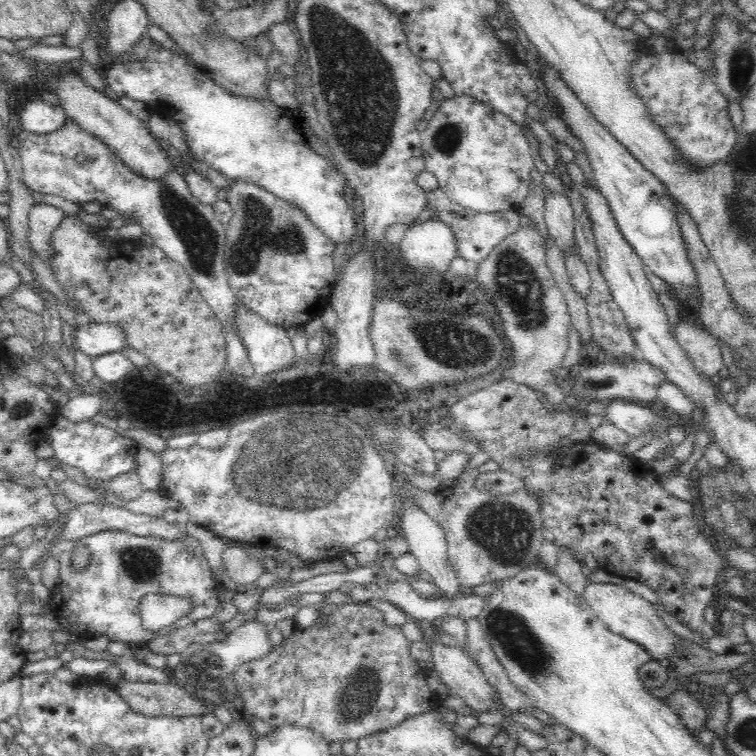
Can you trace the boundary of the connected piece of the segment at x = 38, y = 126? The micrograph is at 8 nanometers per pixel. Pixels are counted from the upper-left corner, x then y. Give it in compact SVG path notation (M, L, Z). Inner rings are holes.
M32 99L20 112L22 130L33 134L50 134L66 124L69 117L60 105L53 106L42 100Z

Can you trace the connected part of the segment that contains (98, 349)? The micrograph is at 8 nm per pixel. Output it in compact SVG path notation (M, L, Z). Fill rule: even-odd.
M88 323L72 329L71 338L84 354L97 357L118 352L127 346L125 332L119 324Z

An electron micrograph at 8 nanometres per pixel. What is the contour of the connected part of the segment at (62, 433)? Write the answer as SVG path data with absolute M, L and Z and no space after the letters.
M58 413L47 434L54 450L54 458L75 466L93 480L112 480L118 474L130 472L136 468L136 452L139 444L133 439L123 437L116 430L90 420L70 422Z

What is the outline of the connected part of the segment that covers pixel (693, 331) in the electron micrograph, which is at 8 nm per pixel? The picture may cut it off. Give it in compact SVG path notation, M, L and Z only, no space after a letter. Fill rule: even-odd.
M680 318L675 326L675 339L694 368L705 378L713 380L724 366L722 350L716 338L696 326L690 318Z

